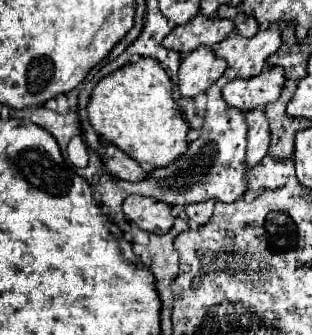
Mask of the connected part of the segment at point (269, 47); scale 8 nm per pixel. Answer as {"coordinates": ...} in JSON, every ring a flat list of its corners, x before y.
{"coordinates":[[278,24,268,26,252,38,240,38,238,34,232,34,214,48,216,56,224,58,240,78,258,76,264,70,268,56,282,46,282,32,278,28]]}

